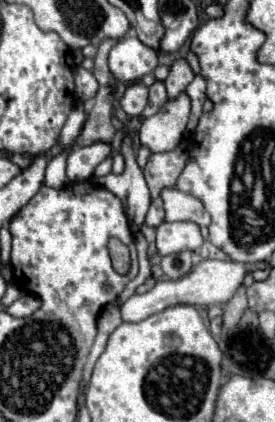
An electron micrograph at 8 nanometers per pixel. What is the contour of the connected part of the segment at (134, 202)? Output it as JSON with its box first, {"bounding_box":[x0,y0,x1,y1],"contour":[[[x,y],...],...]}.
{"bounding_box":[94,134,150,232],"contour":[[[124,134],[122,138],[122,156],[126,160],[126,168],[122,174],[106,174],[102,178],[94,178],[94,182],[112,194],[116,194],[124,202],[124,212],[130,220],[132,232],[138,232],[144,224],[144,216],[148,212],[150,204],[150,192],[144,180],[142,170],[136,164],[136,154],[132,150],[132,138],[130,134]]]}

